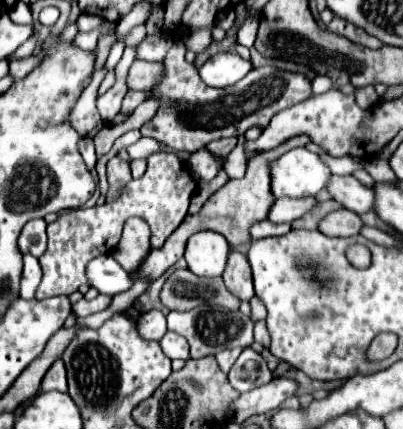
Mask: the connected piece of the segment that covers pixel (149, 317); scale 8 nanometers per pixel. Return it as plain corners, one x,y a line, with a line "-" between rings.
152,309
140,315
140,319
136,321
138,333
150,341
160,341
166,333
166,317
162,311

